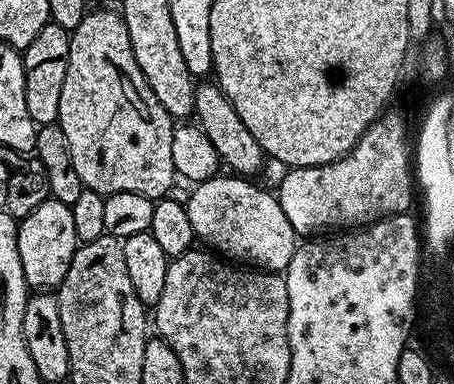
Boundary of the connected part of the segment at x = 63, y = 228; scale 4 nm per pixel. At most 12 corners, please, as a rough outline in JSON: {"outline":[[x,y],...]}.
{"outline":[[52,199],[17,226],[26,286],[56,290],[78,244]]}

